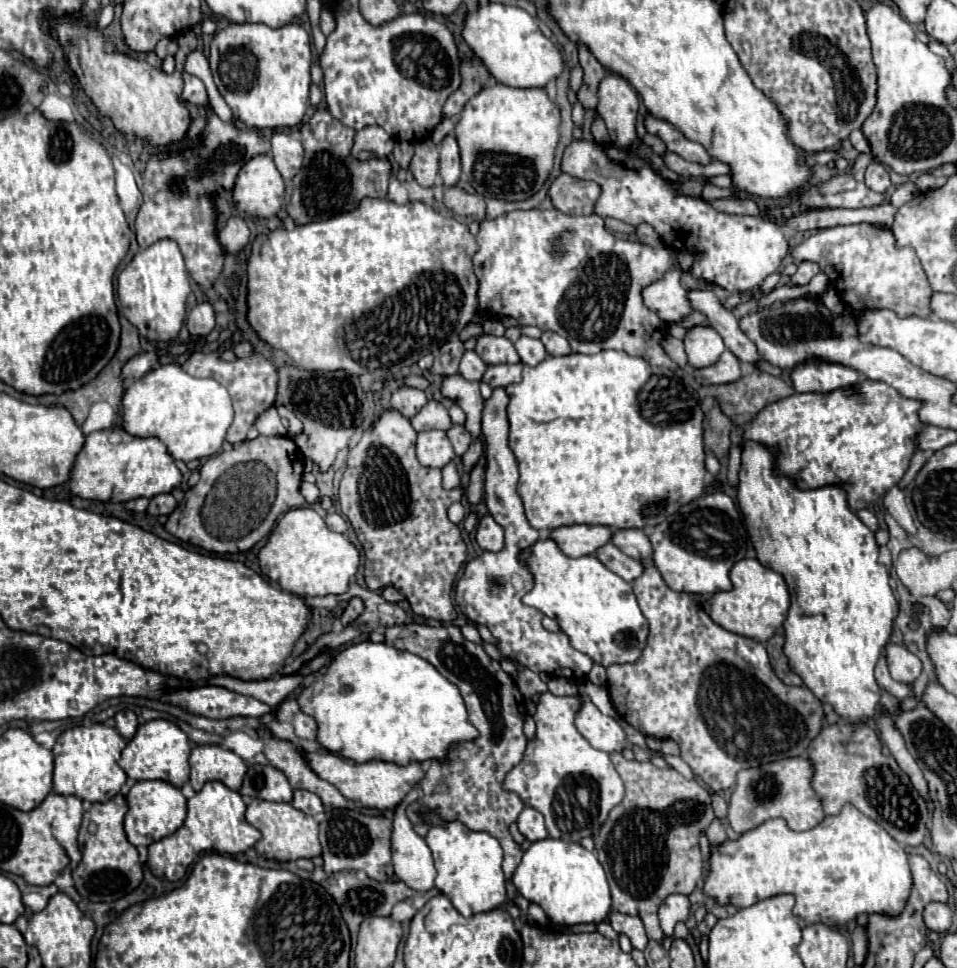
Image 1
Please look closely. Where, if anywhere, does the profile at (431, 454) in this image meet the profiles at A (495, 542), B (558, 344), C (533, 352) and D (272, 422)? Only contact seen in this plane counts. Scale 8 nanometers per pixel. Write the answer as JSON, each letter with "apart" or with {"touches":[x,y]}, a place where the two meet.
{"A":"apart","B":"apart","C":"apart","D":"apart"}

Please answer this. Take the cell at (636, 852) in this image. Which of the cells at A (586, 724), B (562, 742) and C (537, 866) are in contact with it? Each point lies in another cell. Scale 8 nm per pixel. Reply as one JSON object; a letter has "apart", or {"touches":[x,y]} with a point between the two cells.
{"A":{"touches":[617,751]},"B":{"touches":[620,778]},"C":{"touches":[605,875]}}

